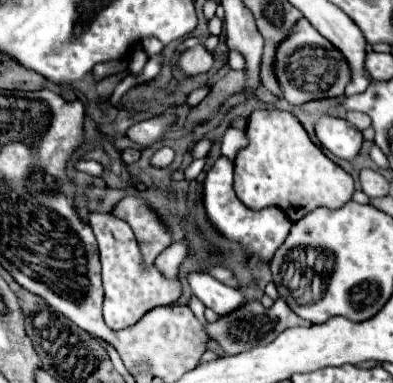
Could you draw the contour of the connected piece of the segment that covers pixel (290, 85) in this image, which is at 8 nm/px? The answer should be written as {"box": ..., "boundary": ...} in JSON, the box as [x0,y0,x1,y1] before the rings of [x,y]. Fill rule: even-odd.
{"box":[275,18,351,104],"boundary":[[[305,18],[297,22],[293,32],[279,46],[275,72],[281,82],[283,96],[291,104],[305,104],[319,98],[339,98],[343,96],[343,90],[351,80],[351,70],[347,68],[347,60],[343,58],[343,54],[327,38],[323,38]]]}

